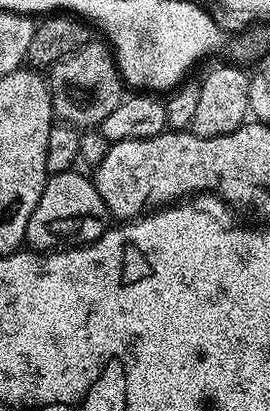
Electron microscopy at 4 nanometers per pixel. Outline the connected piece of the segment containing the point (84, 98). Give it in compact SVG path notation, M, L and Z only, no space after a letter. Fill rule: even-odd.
M94 38L86 46L79 48L66 59L53 64L50 69L50 87L52 89L52 110L57 121L72 125L77 130L95 129L126 99L126 85L116 68L111 47L103 39Z

